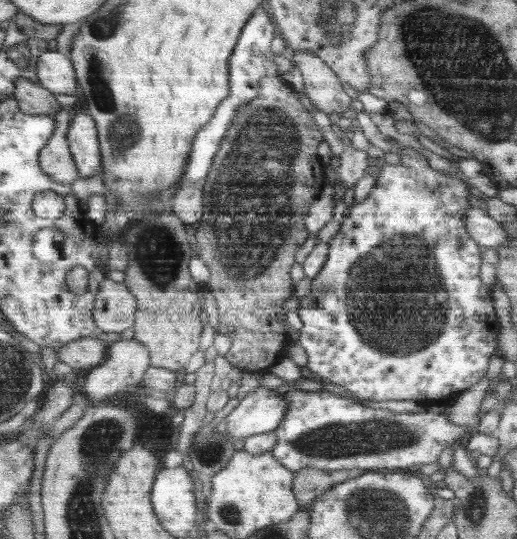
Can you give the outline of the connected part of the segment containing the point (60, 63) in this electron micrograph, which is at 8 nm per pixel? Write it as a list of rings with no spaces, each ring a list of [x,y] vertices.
[[[49,50],[40,57],[38,74],[41,83],[54,93],[76,95],[79,89],[78,71],[72,56]]]

